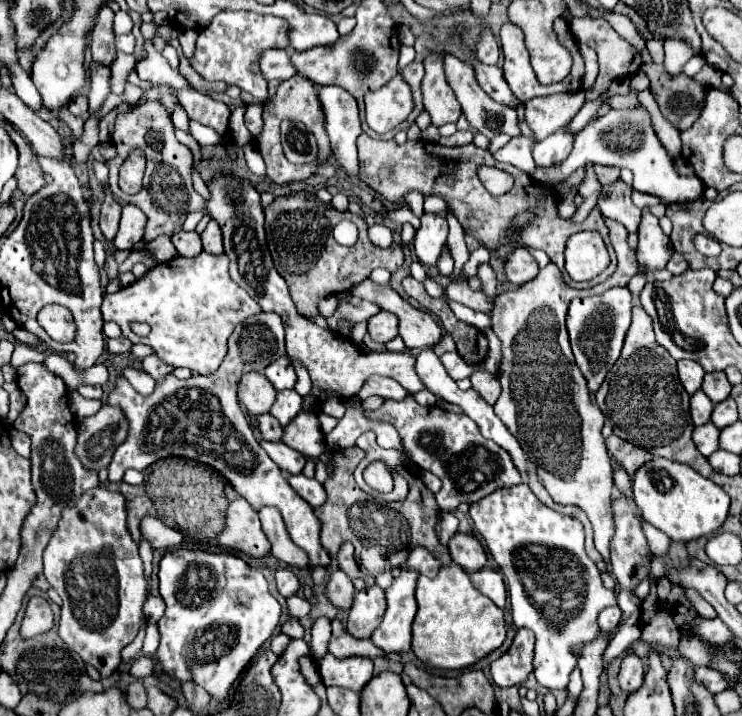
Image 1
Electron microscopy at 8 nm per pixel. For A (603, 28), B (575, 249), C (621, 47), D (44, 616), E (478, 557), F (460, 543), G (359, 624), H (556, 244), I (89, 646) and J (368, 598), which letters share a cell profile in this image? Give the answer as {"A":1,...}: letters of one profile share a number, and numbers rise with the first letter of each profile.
{"A":1,"B":2,"C":1,"D":3,"E":4,"F":4,"G":5,"H":6,"I":7,"J":5}

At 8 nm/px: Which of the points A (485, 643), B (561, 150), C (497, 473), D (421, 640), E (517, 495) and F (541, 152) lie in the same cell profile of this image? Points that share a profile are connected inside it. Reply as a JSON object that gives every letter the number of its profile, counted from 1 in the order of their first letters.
{"A":1,"B":2,"C":3,"D":1,"E":4,"F":2}

